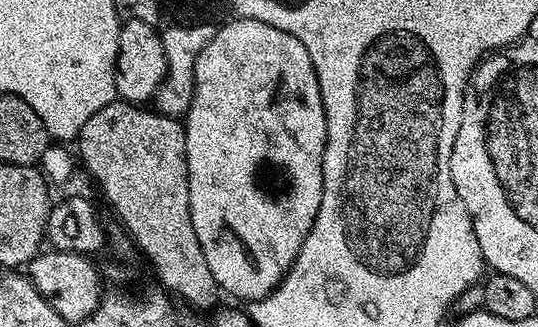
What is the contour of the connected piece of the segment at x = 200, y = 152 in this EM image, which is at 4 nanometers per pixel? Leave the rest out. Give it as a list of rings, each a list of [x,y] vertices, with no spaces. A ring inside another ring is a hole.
[[[238,17],[232,20],[232,23],[227,23],[224,27],[220,26],[216,30],[213,41],[209,41],[209,45],[205,45],[205,49],[197,57],[195,92],[191,107],[185,116],[189,209],[193,217],[193,229],[197,229],[197,241],[201,241],[205,261],[209,261],[209,269],[217,281],[220,292],[227,294],[228,291],[235,299],[254,301],[270,295],[276,285],[286,277],[305,237],[309,237],[309,229],[313,229],[313,221],[321,209],[323,196],[323,154],[327,144],[327,122],[317,73],[313,69],[313,61],[309,61],[309,53],[305,45],[301,45],[297,37],[281,29],[273,29],[273,25],[265,25],[265,21]]]

